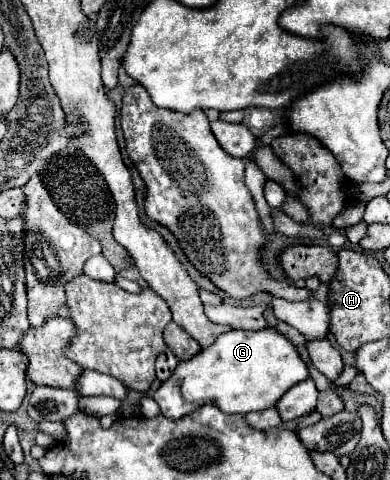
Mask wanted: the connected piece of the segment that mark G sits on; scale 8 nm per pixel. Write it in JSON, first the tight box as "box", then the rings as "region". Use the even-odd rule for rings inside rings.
{"box":[154,330,308,420],"region":[[[228,330],[208,348],[202,348],[192,360],[178,362],[172,376],[156,390],[154,400],[160,412],[172,420],[200,408],[208,400],[224,414],[248,414],[254,410],[272,408],[282,394],[294,384],[308,378],[308,366],[296,348],[276,330]]]}

